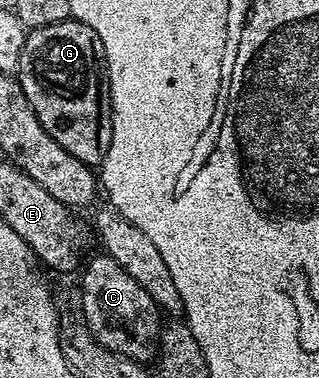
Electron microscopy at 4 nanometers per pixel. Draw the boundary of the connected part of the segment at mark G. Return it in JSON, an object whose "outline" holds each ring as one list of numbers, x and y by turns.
{"outline":[[73,18,36,31,28,30,17,78,45,133,49,133,61,149,77,157,77,161,92,169,98,168,109,153,113,125,107,62,103,59,103,46,97,33]]}

